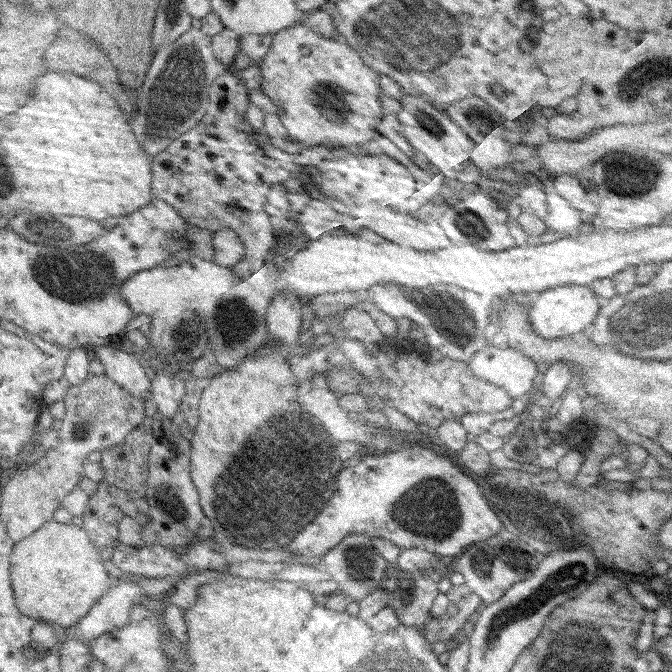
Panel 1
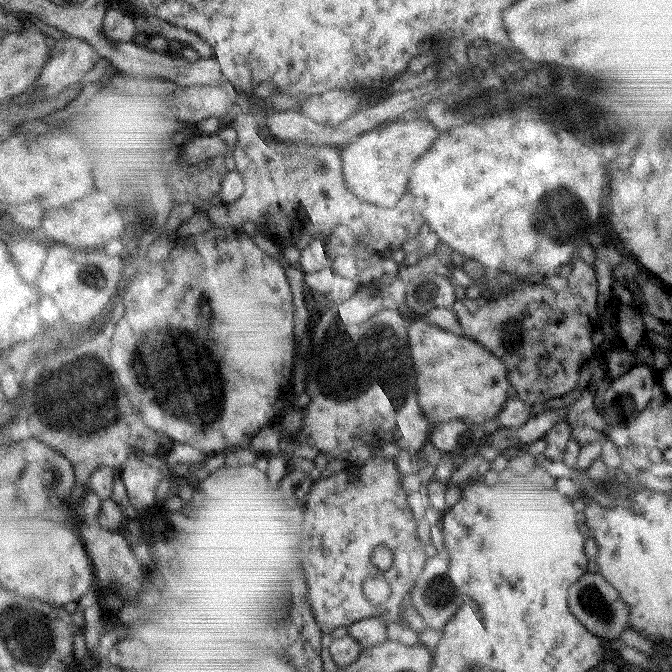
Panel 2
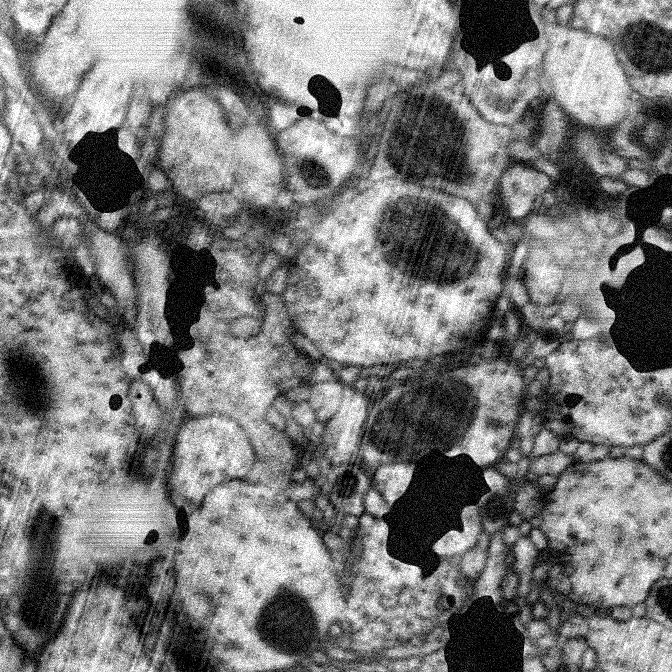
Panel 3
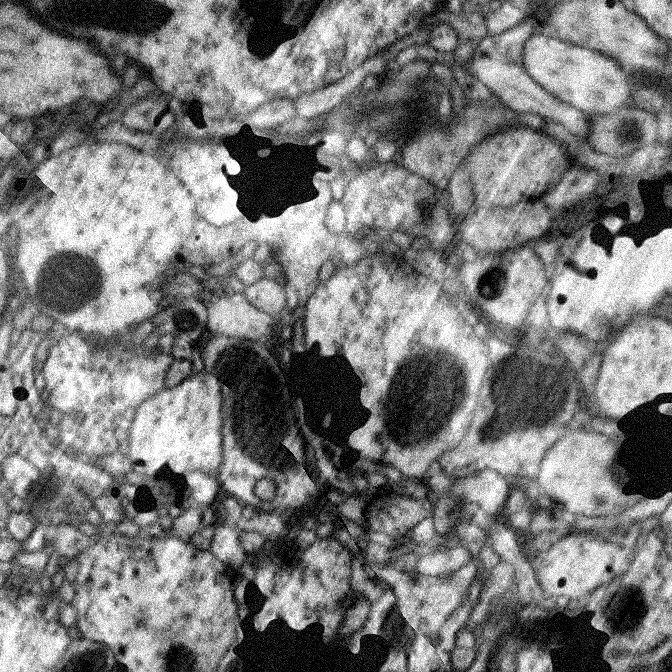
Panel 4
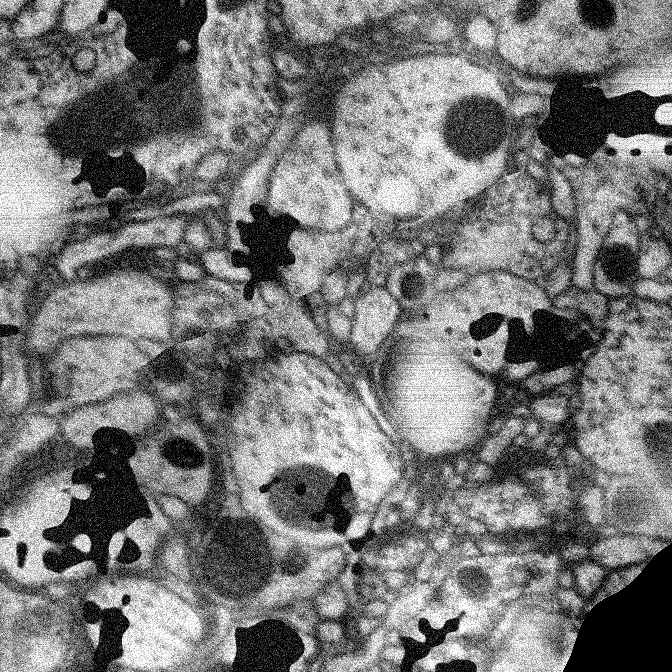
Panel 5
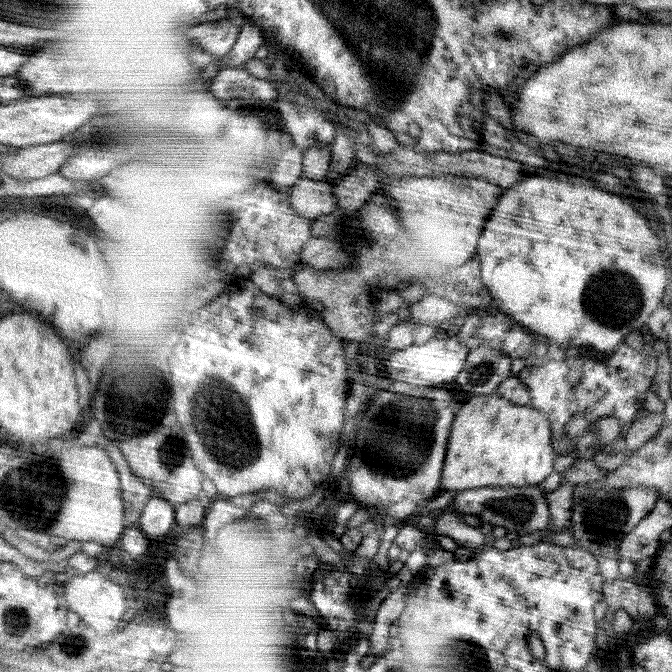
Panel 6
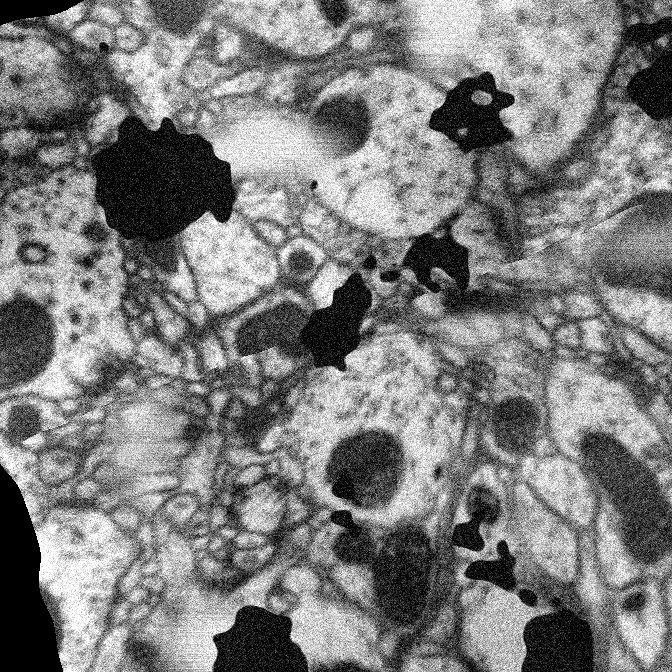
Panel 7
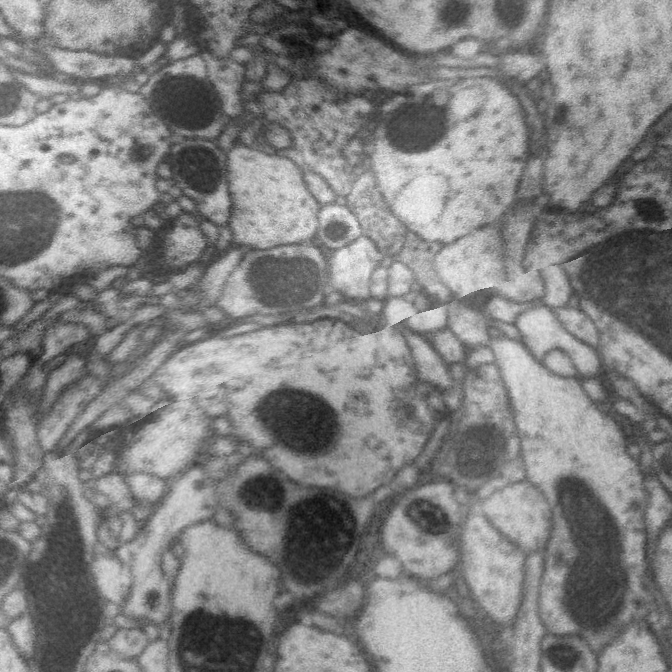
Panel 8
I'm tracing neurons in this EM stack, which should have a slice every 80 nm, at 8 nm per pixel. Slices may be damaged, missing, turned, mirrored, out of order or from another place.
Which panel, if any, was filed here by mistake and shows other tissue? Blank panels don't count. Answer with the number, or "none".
1

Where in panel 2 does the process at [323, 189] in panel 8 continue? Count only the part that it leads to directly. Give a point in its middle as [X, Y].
[455, 381]

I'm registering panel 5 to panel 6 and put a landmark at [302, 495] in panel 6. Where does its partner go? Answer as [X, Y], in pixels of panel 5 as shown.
[407, 484]

